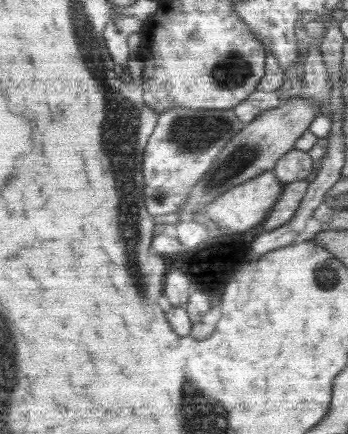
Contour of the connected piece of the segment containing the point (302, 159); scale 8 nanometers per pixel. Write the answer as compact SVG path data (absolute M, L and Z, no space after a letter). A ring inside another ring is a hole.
M295 147L290 152L285 153L272 170L277 173L277 178L281 179L282 184L306 180L313 171L312 157L308 155L308 152Z

